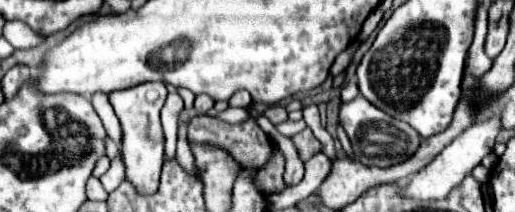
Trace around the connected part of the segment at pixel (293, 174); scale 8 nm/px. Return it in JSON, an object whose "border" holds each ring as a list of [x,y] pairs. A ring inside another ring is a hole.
{"border":[[[274,132],[272,138],[276,140],[278,148],[282,150],[284,158],[286,158],[284,182],[286,182],[286,186],[296,186],[296,184],[302,180],[302,176],[304,176],[304,162],[302,162],[302,158],[300,158],[300,154],[298,154],[298,150],[296,150],[296,146],[292,144],[290,138],[286,138],[286,136],[278,134],[278,132]]]}

